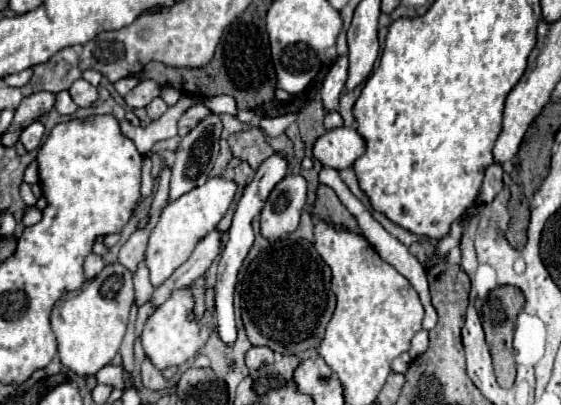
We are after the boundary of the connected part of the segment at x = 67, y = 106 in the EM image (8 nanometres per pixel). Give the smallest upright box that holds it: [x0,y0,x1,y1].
[55,91,79,115]

